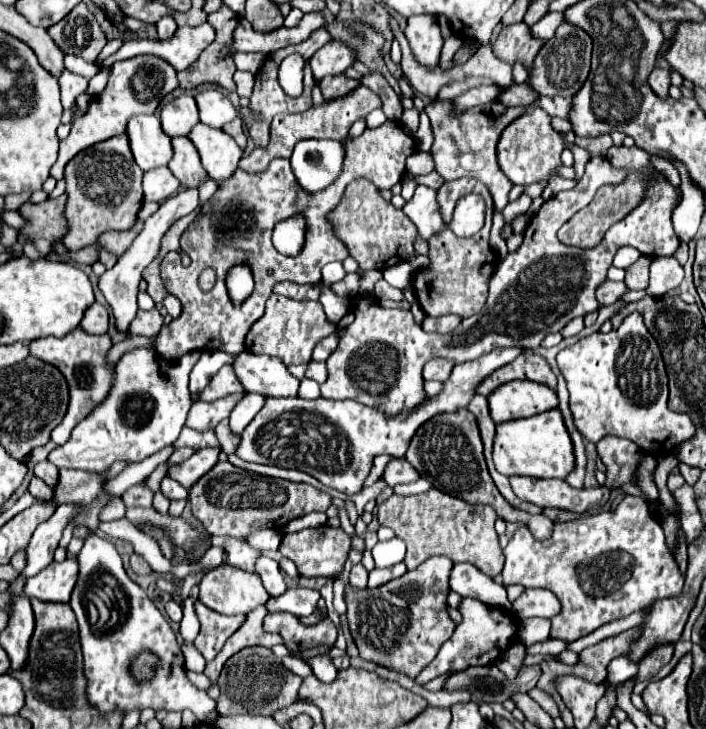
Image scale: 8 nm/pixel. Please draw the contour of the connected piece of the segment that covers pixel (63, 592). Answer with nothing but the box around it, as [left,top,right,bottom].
[25,559,79,603]

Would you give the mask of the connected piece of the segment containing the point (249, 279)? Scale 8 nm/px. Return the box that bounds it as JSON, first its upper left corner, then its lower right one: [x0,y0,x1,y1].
[227,263,253,303]

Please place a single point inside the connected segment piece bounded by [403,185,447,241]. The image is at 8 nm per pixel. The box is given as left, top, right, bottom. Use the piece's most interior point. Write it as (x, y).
(423, 209)

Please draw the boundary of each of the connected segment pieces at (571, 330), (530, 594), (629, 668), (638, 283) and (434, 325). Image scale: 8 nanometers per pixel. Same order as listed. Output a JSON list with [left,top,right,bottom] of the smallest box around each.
[[561,317,584,338],[513,589,561,619],[607,657,637,685],[625,255,651,289],[421,315,461,333]]

